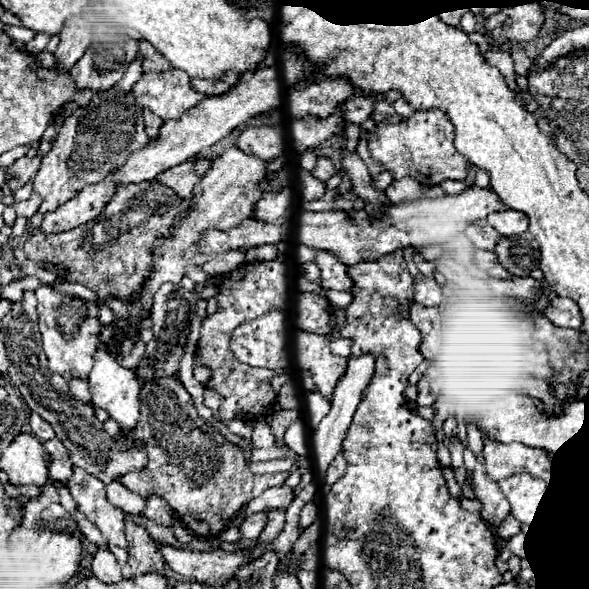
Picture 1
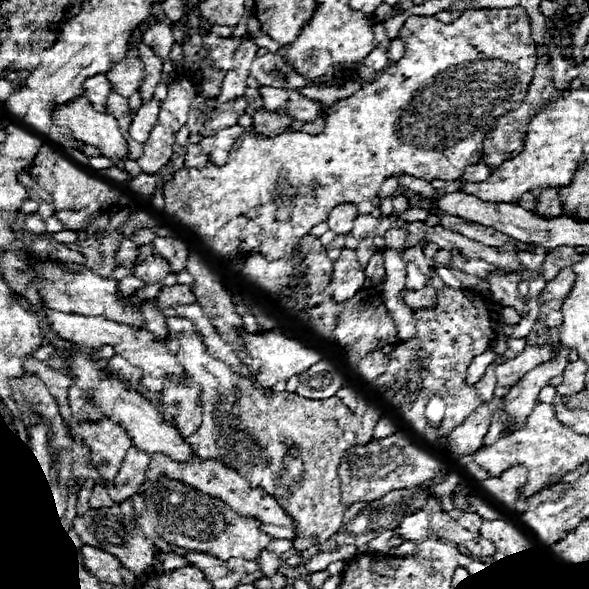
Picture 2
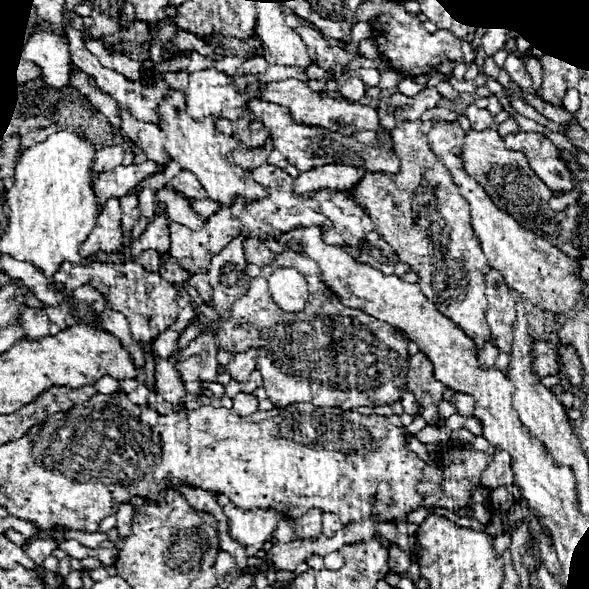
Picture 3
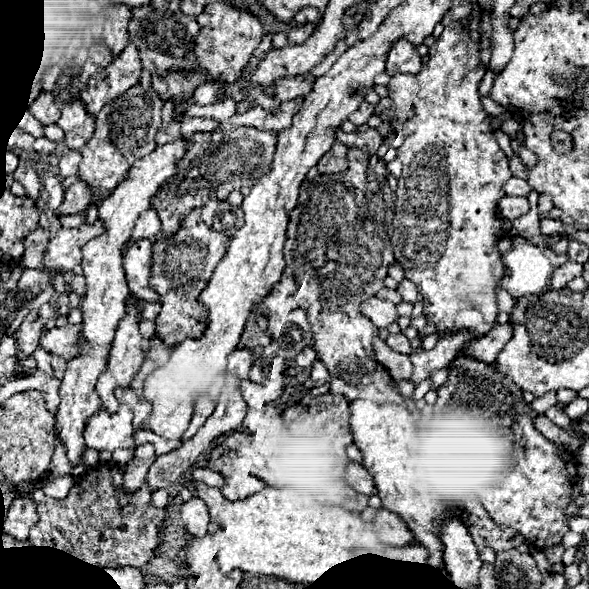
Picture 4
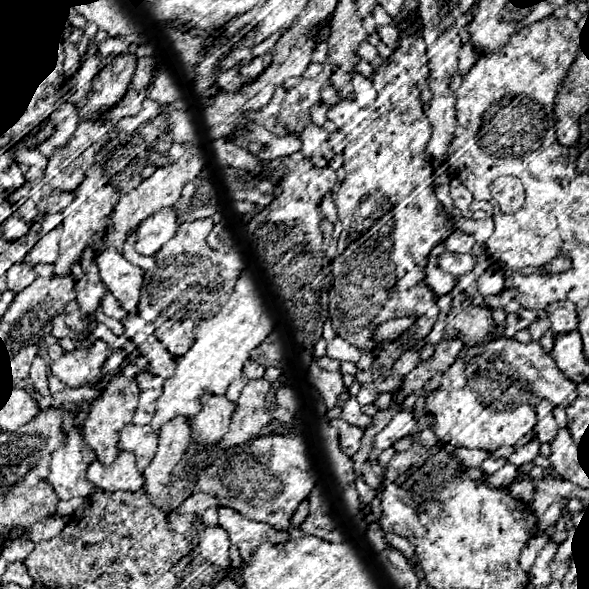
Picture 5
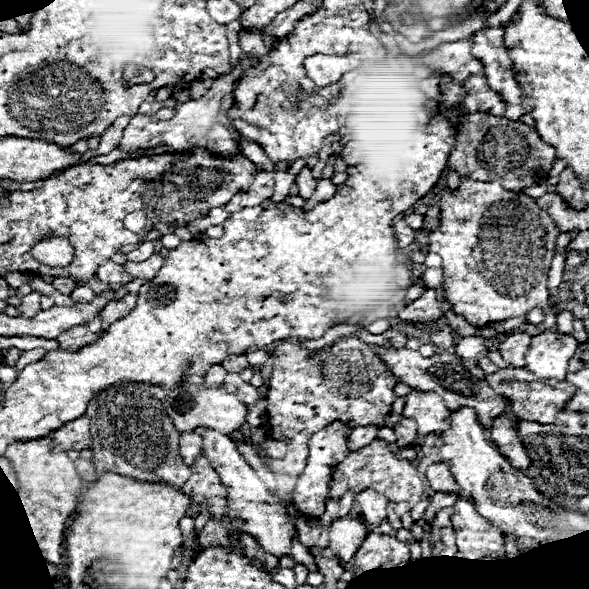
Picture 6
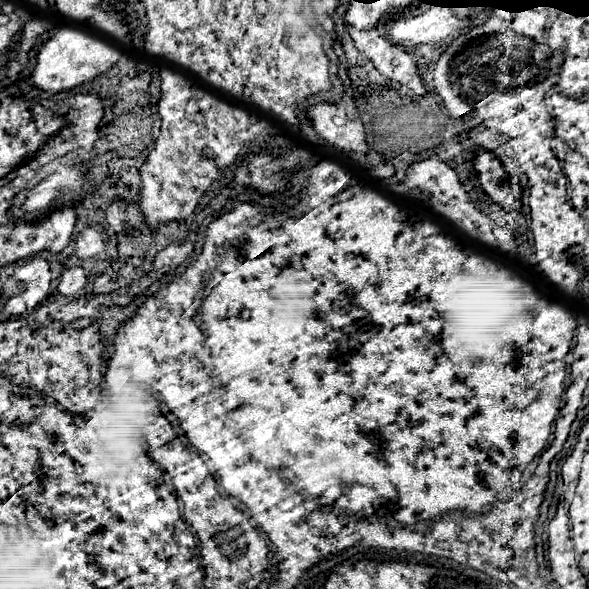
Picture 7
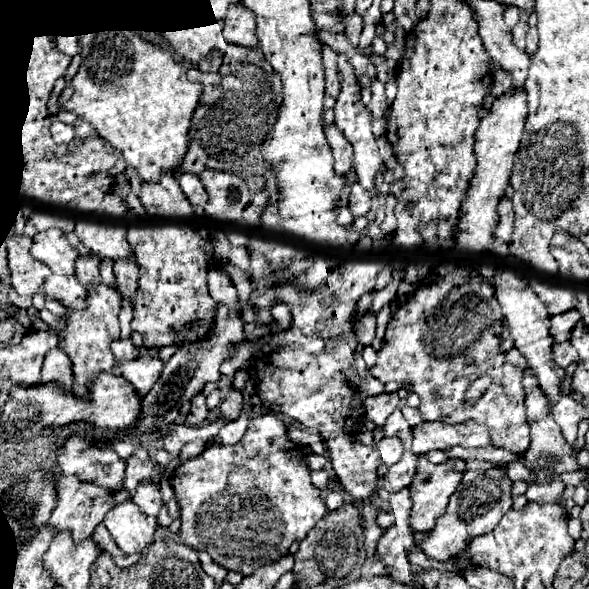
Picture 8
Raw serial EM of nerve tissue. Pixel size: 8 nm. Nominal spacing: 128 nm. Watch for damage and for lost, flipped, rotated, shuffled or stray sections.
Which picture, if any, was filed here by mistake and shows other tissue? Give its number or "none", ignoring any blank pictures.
7

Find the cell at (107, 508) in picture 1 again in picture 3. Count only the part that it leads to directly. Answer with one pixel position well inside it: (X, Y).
(116, 184)

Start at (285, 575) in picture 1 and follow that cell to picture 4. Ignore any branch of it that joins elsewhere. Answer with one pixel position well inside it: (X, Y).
(390, 530)

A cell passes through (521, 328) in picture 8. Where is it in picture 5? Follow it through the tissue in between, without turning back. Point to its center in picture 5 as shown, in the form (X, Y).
(568, 462)

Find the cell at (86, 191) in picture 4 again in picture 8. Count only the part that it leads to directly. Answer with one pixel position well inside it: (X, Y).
(65, 289)

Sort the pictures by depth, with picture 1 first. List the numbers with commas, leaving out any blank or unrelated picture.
1, 2, 3, 4, 5, 6, 8

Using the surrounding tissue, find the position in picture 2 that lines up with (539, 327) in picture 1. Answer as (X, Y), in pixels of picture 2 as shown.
(197, 36)

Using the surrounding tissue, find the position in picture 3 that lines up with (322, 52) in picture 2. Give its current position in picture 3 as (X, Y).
(175, 558)

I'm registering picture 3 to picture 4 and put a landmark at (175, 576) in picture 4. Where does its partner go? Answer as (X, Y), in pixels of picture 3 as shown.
(47, 136)

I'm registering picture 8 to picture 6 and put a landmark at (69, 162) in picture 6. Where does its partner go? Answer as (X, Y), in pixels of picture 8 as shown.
(487, 160)

